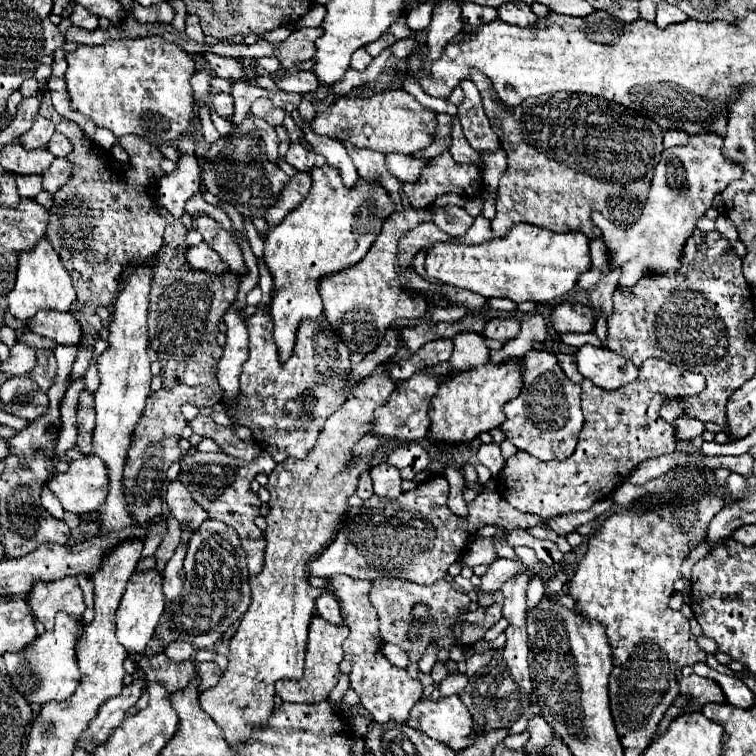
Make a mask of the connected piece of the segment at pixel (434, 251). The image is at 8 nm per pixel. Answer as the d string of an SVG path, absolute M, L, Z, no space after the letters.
M526 222L516 224L506 238L494 238L482 244L434 242L426 252L426 274L430 278L486 298L506 296L514 302L554 302L570 292L578 276L588 268L590 250L582 232L556 234Z

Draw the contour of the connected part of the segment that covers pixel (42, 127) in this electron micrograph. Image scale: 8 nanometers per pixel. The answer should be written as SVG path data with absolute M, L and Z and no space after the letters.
M36 114L32 128L20 138L20 142L22 142L22 146L28 148L28 150L46 148L46 144L48 144L48 140L50 140L52 134L54 134L54 124L52 124L48 118Z

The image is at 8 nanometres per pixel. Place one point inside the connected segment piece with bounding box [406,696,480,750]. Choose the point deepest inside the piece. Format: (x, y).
(446, 720)

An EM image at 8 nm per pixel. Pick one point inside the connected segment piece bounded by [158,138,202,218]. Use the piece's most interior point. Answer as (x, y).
(174, 190)

